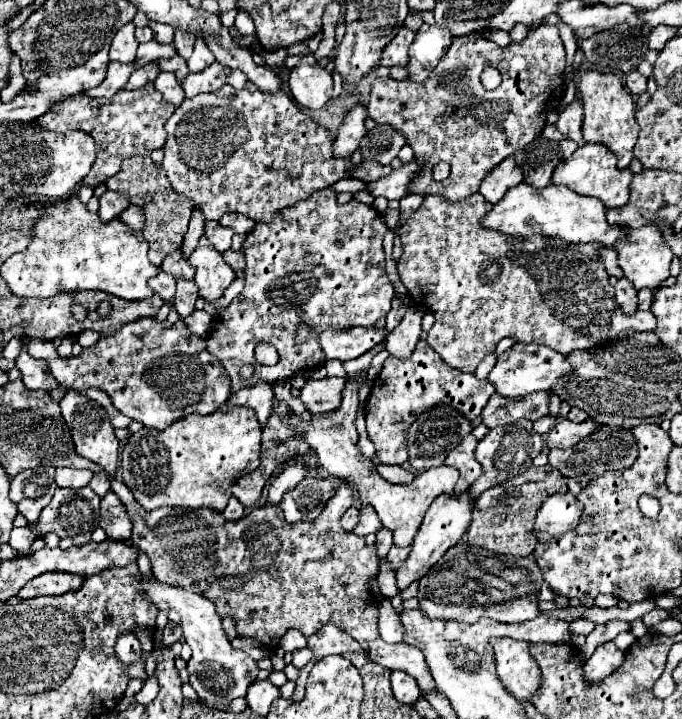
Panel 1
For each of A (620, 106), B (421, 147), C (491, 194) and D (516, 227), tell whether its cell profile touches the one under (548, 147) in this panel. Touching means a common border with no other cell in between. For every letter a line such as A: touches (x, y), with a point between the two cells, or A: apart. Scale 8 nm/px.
A: apart
B: touches (526, 145)
C: touches (517, 168)
D: touches (534, 186)

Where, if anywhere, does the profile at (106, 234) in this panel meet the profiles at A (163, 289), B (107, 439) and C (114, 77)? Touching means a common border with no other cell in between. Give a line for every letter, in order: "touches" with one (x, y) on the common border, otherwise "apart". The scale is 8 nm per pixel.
A: touches (148, 280)
B: apart
C: apart

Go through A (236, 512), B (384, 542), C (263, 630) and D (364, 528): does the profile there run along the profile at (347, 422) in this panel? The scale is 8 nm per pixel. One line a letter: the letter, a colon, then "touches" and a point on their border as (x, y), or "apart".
A: apart
B: touches (389, 530)
C: touches (352, 487)
D: touches (374, 511)

